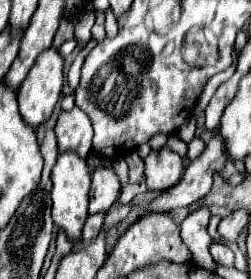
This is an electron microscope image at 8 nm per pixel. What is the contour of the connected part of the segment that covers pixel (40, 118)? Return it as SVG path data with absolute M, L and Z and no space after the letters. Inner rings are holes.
M48 48L36 58L28 78L20 84L18 90L18 108L20 116L34 128L46 122L58 102L64 76L64 58L56 48Z

